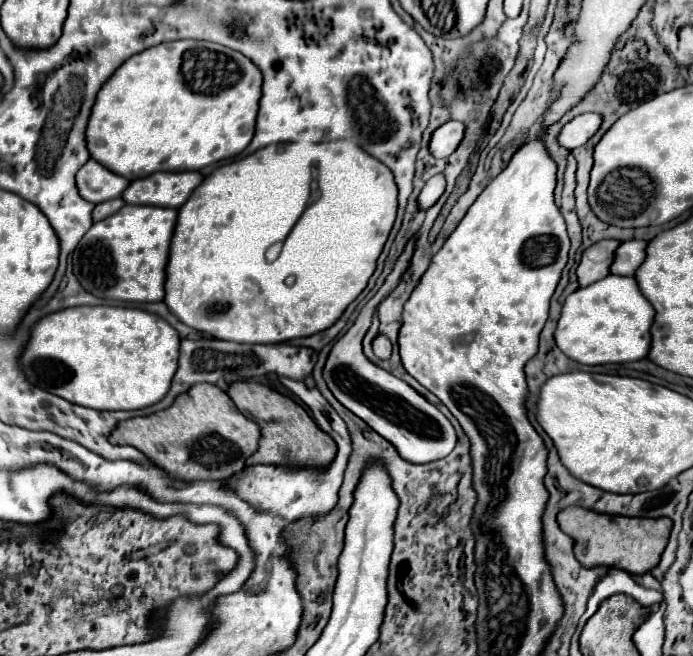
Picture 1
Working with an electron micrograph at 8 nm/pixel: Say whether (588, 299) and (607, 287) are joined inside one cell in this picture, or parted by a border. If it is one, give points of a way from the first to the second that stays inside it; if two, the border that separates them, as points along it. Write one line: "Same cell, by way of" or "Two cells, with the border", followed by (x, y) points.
Same cell, by way of (596, 290)

